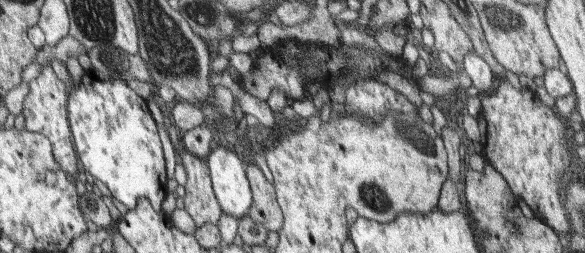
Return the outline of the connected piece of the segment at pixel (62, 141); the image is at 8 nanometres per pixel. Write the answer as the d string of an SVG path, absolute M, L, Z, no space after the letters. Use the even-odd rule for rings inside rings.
M46 64L41 68L39 75L32 79L29 83L29 93L25 97L22 107L23 117L25 118L25 128L33 133L42 133L50 137L54 144L54 154L59 165L67 173L71 173L72 177L79 171L79 161L77 161L77 153L73 147L71 139L71 128L69 120L69 106L67 105L67 87L65 83L55 75L55 71L50 64Z

